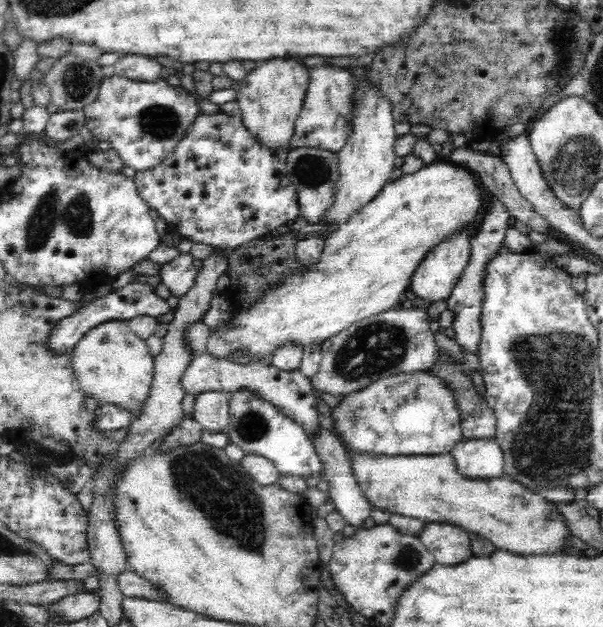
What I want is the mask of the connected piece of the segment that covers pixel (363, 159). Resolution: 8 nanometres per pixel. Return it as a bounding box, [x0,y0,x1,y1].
[321,66,399,231]

